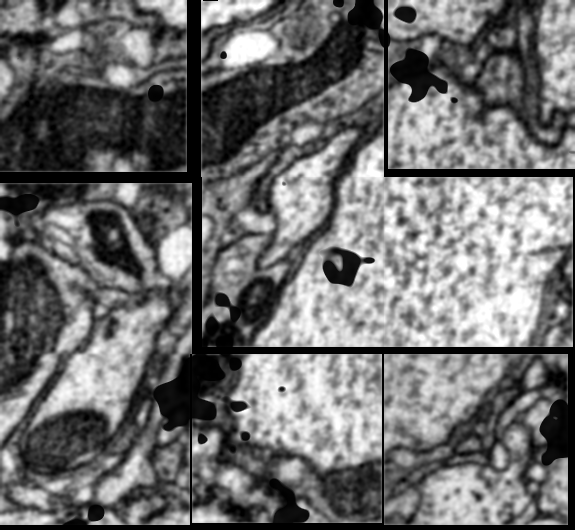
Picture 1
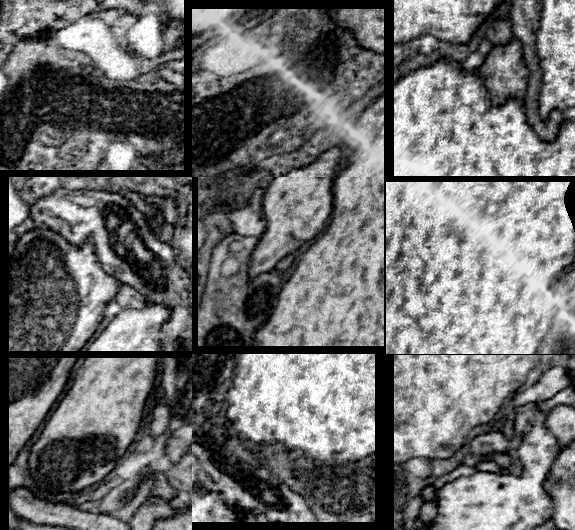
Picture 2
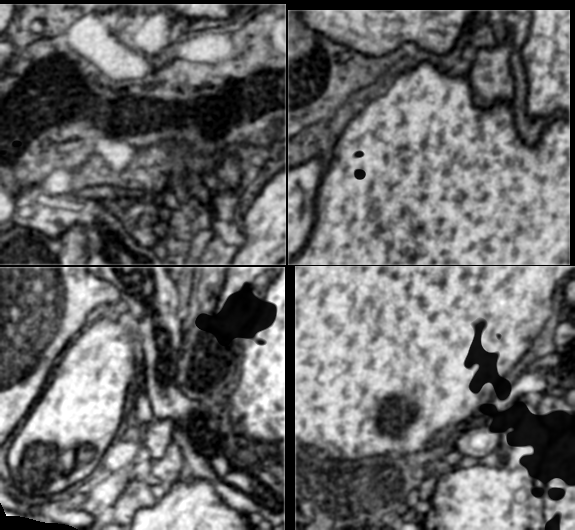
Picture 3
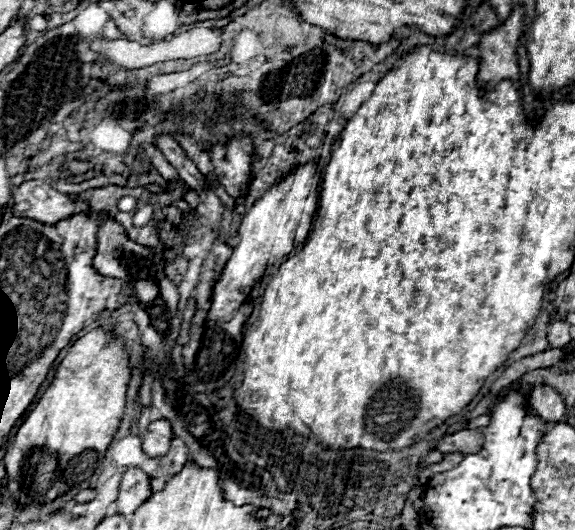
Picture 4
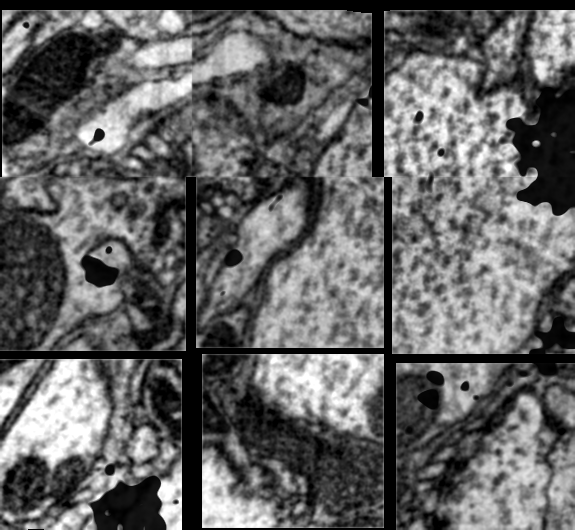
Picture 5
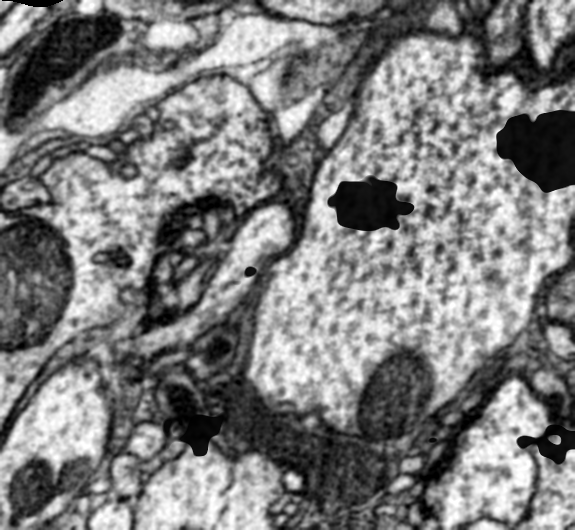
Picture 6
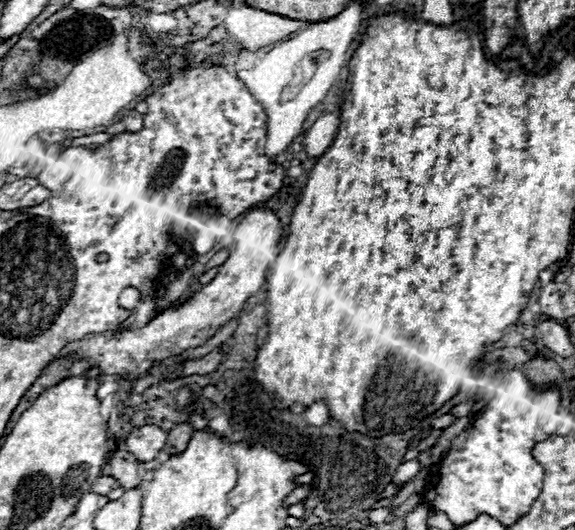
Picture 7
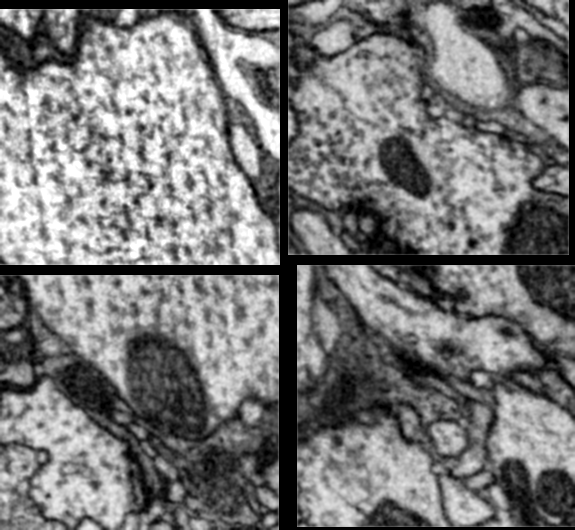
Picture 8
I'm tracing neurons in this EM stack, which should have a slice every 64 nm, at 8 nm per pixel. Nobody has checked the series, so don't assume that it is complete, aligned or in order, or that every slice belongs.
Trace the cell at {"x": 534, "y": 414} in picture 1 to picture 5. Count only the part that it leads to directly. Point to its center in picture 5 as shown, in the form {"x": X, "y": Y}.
{"x": 565, "y": 406}

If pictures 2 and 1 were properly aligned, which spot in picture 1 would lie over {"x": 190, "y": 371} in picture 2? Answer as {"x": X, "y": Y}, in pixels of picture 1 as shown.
{"x": 176, "y": 359}

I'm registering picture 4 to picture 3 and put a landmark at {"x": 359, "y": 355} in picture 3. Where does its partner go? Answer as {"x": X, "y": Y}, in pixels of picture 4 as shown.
{"x": 352, "y": 354}

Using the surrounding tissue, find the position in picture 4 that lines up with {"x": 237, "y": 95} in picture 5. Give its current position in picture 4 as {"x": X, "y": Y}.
{"x": 248, "y": 85}

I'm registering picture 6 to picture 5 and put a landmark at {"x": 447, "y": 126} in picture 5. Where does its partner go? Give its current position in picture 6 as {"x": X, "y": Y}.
{"x": 447, "y": 117}

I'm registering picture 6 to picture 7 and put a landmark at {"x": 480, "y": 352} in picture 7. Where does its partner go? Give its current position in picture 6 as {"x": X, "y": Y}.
{"x": 485, "y": 354}

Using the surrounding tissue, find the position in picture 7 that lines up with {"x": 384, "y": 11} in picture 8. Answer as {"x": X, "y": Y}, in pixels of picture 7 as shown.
{"x": 180, "y": 20}

